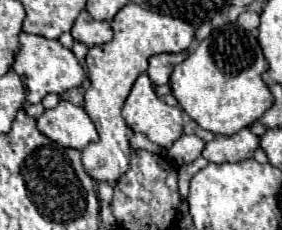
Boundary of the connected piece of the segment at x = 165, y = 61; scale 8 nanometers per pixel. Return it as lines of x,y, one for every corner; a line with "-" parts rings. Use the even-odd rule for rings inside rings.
180,52
180,54
156,54
156,56
150,56
148,58
148,70
146,74
150,76
150,80
158,86
162,84
168,84
170,80
170,72
172,68
182,62
190,52

